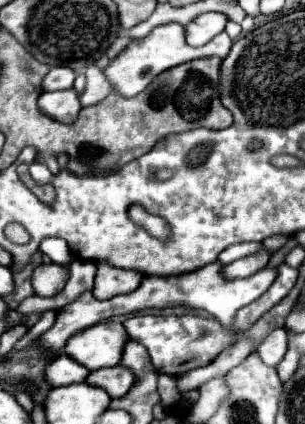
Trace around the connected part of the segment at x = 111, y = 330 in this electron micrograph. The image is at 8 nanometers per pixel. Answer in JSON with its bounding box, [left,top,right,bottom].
[64,322,128,370]

